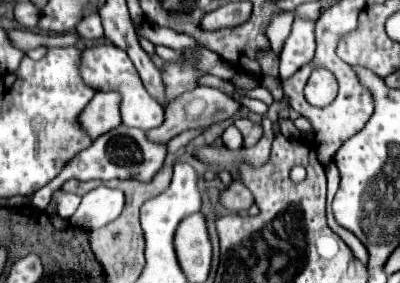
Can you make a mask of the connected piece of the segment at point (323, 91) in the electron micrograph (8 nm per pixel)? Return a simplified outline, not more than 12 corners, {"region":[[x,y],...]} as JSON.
{"region":[[314,70],[304,88],[310,104],[323,108],[336,98],[336,82]]}

